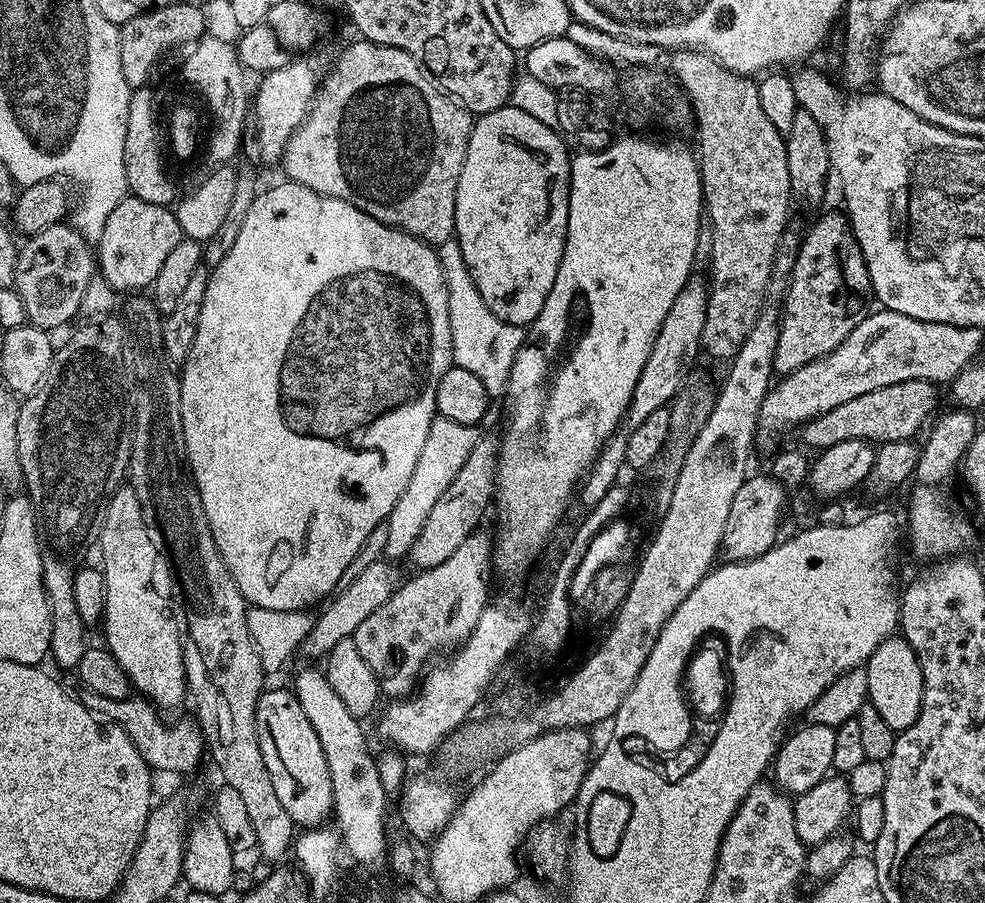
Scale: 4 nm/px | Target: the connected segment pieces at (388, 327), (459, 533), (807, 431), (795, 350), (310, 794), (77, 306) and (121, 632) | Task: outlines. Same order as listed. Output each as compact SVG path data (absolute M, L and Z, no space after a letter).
M283 183L276 184L273 188L266 189L265 192L264 189L257 191L254 206L250 206L249 212L246 213L246 218L242 221L242 231L238 233L238 238L234 242L230 254L226 254L226 258L222 258L222 262L217 268L211 269L206 286L206 298L202 298L202 310L198 314L198 334L194 334L194 346L190 346L190 354L184 359L182 371L179 373L180 405L182 406L182 430L188 451L188 467L192 479L196 482L198 494L202 498L202 510L206 514L210 534L218 546L218 554L222 558L222 562L226 562L238 590L244 595L245 601L251 607L299 612L311 609L313 607L311 604L317 603L316 605L319 605L321 601L331 597L341 587L342 581L349 575L348 567L355 562L356 555L363 550L364 543L372 536L372 531L379 524L381 527L387 521L390 510L394 510L394 502L398 502L398 498L402 498L402 490L406 490L406 482L410 482L410 474L414 474L414 466L418 466L418 454L422 454L422 446L426 446L426 434L430 434L432 421L438 416L436 411L438 382L442 382L446 370L453 367L453 363L450 306L448 305L442 266L436 257L436 248L400 228L391 228L388 224L370 218L370 214L358 210L350 202L339 200L333 196L323 196L301 184Z
M481 435L477 439L474 450L470 458L466 458L466 463L462 470L458 470L454 482L446 486L446 494L434 502L430 509L430 515L426 518L426 526L422 526L422 534L414 542L412 549L408 552L407 559L412 560L413 569L423 570L438 566L438 562L446 562L466 538L470 538L472 532L481 527L480 519L484 516L484 511L489 511L494 500L494 489L496 486L496 469L494 461L498 451L498 440L494 435Z
M924 379L884 386L805 421L798 433L803 442L815 450L823 450L850 439L867 440L872 444L913 439L928 416L930 418L935 413L937 392L937 387Z
M843 211L822 213L808 233L803 233L792 275L788 277L788 288L784 292L780 308L780 333L772 359L773 369L780 374L796 372L812 360L821 360L823 356L830 354L848 337L850 330L858 326L858 322L868 317L868 300L870 304L872 299L868 267L858 242L852 237L847 215Z
M287 687L271 688L261 692L256 703L256 737L258 746L262 746L262 762L266 762L277 797L292 822L300 828L321 827L331 817L333 806L330 769L326 766L326 754L322 754L322 742L318 742L318 734L314 734L314 726L310 726L296 693Z
M71 223L46 226L46 230L27 237L19 245L16 254L14 285L22 298L22 306L26 306L27 323L35 328L53 330L70 323L76 315L81 315L86 290L97 268L93 245Z
M131 486L117 488L110 498L99 547L99 563L106 582L103 643L108 652L114 654L122 670L126 670L128 681L141 697L147 698L160 710L176 708L186 700L186 677L182 624L170 595L174 588L172 571L154 546L150 530L146 530L146 518L142 518L138 494L134 494Z

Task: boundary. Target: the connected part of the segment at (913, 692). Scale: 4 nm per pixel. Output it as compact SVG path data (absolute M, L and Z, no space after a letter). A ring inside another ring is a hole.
M893 634L883 640L868 659L868 700L878 714L882 714L882 722L899 734L913 724L920 713L922 702L922 666L918 666L918 658L908 641Z

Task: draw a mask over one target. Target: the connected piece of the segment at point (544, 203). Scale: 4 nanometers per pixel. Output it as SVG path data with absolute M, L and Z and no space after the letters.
M505 106L487 112L484 116L476 116L470 142L466 146L466 162L462 162L462 174L458 178L456 187L456 231L454 239L460 243L462 258L466 262L466 270L470 270L470 278L474 278L474 286L478 286L478 294L482 294L482 302L494 310L494 314L502 322L510 322L521 326L531 325L538 318L550 290L554 286L554 278L558 278L558 266L562 262L564 243L568 237L568 188L572 185L572 161L570 148L559 131L538 122L533 115L511 106Z

